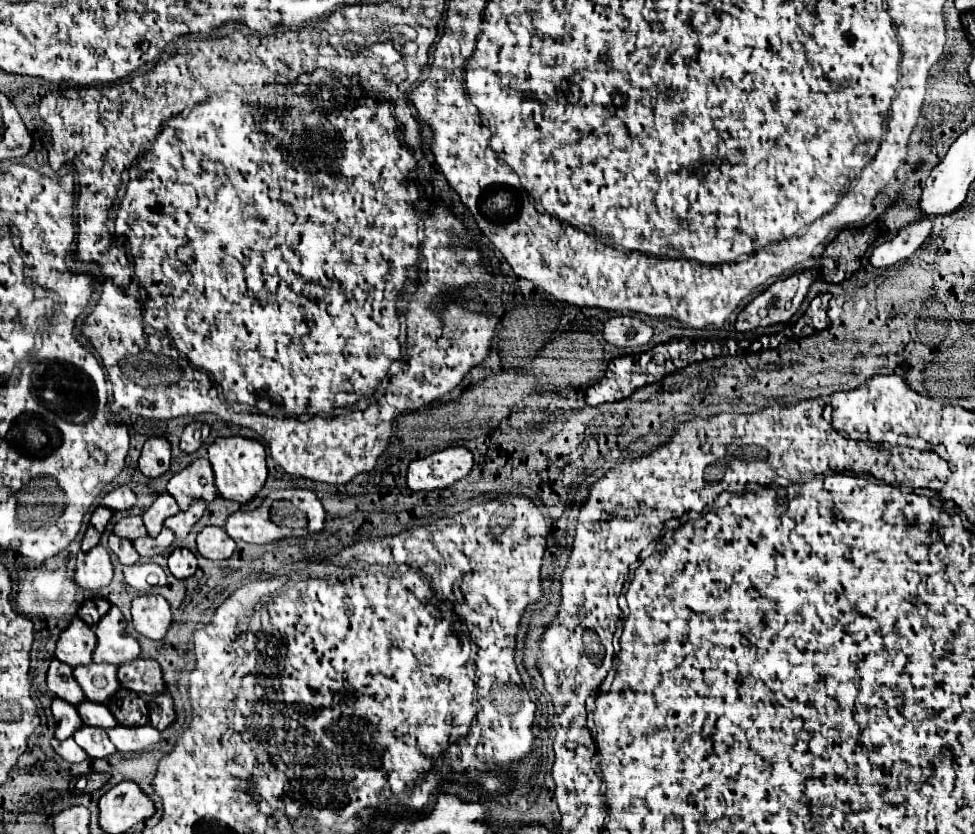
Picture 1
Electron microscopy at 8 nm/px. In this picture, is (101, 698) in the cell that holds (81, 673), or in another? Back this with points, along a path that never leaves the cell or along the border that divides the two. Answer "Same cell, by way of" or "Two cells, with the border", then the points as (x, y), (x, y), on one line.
Same cell, by way of (96, 693)

